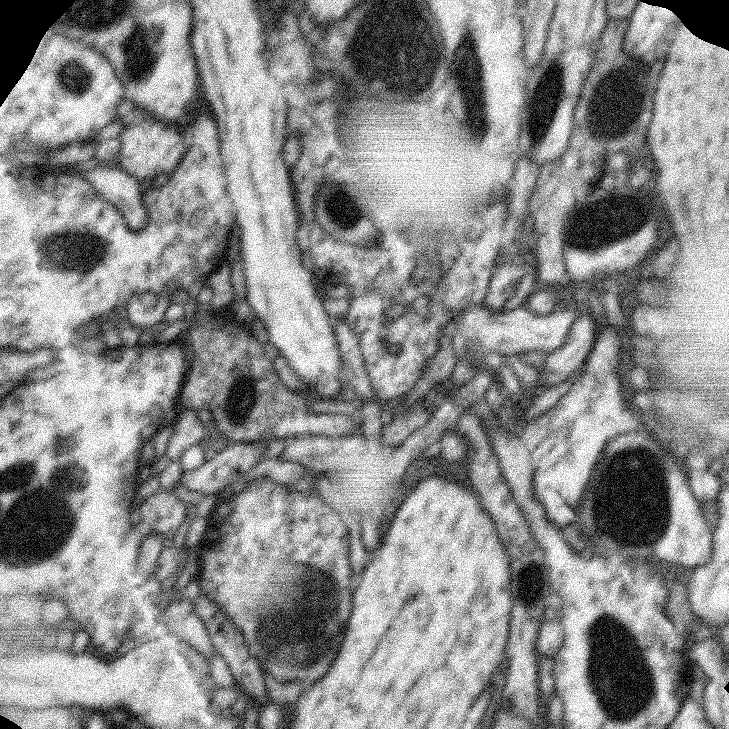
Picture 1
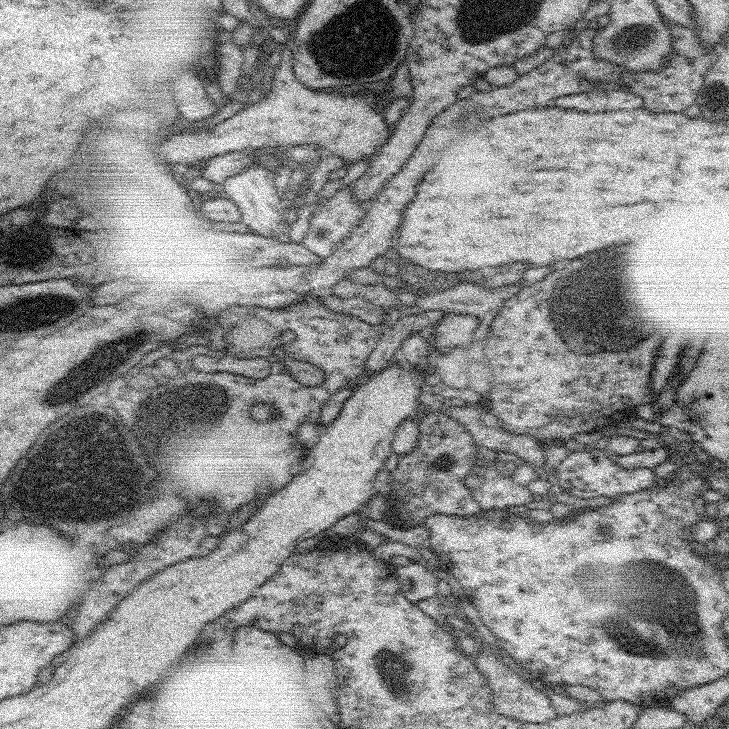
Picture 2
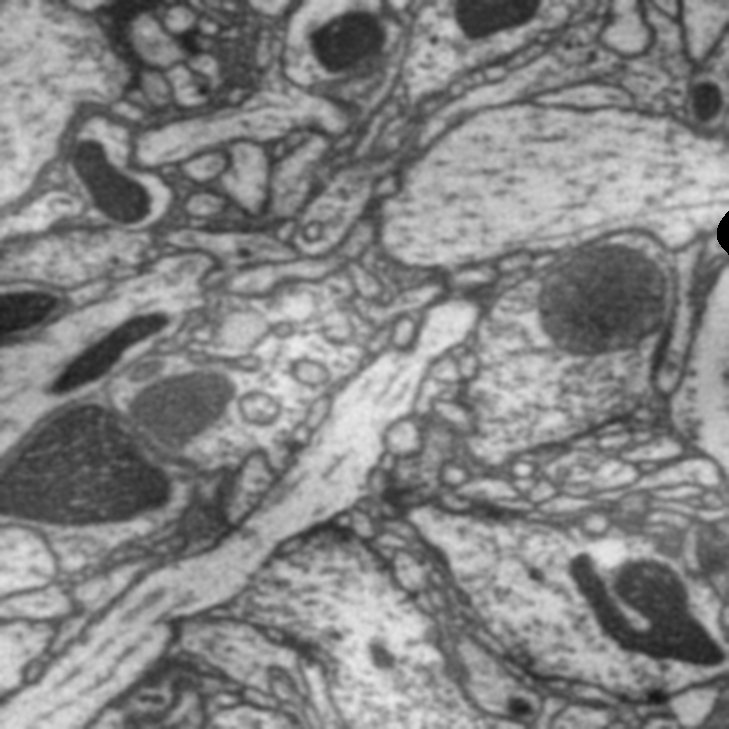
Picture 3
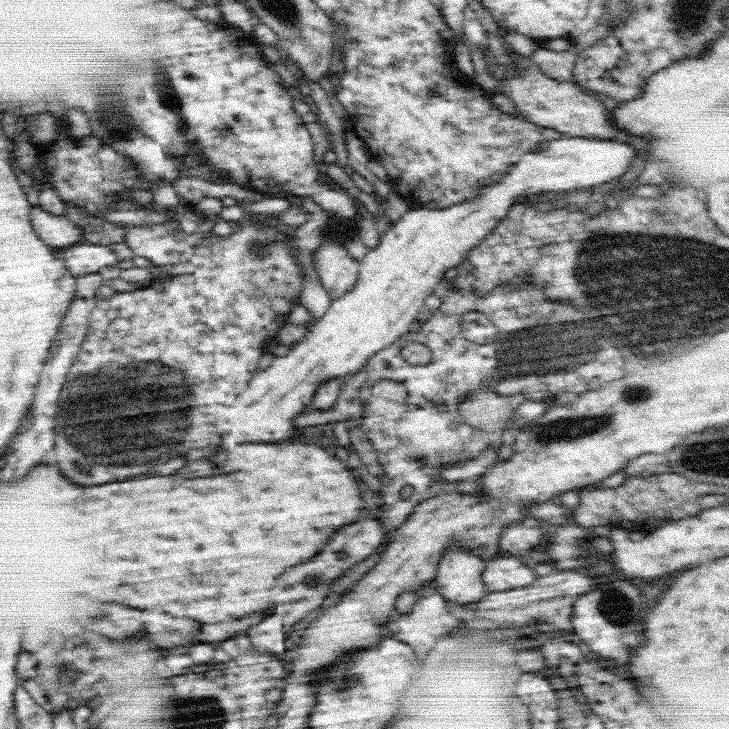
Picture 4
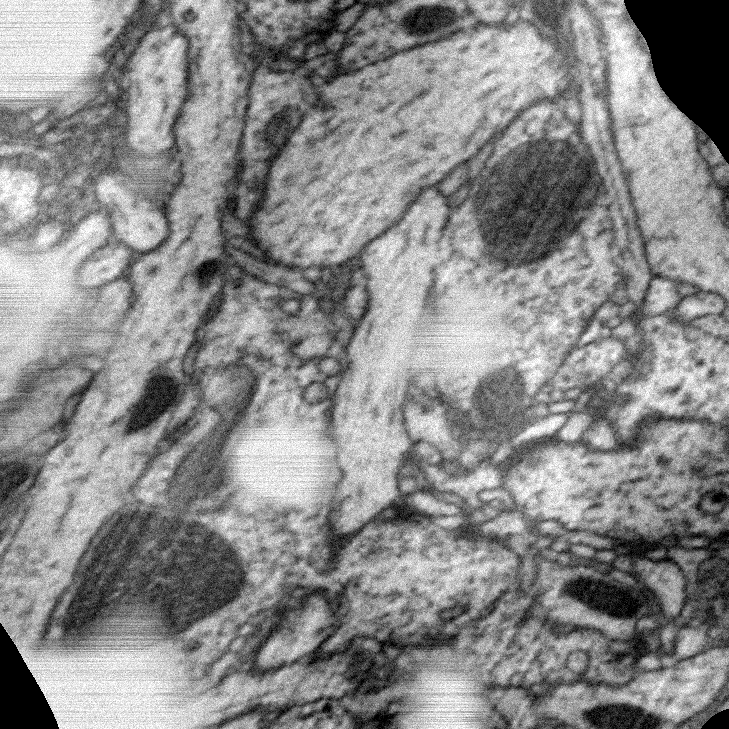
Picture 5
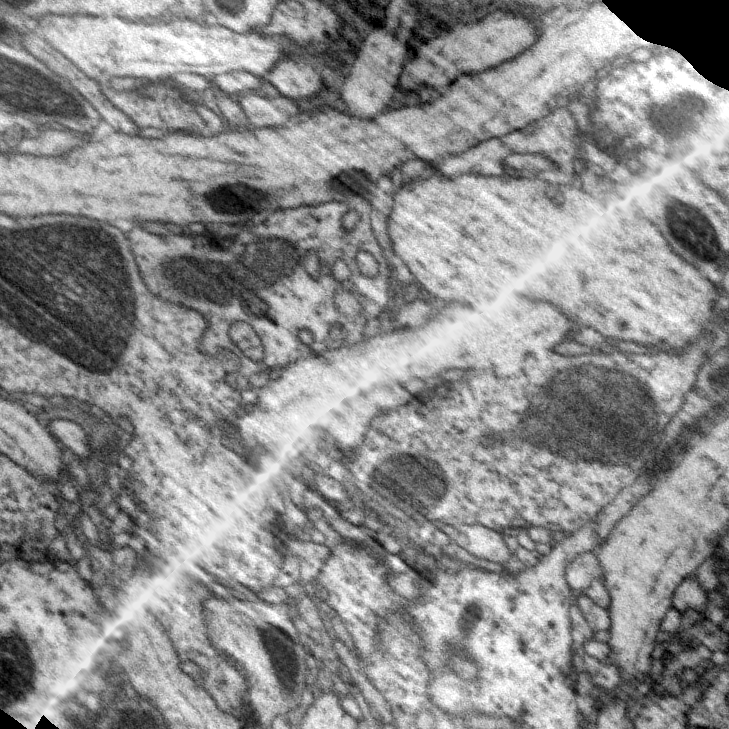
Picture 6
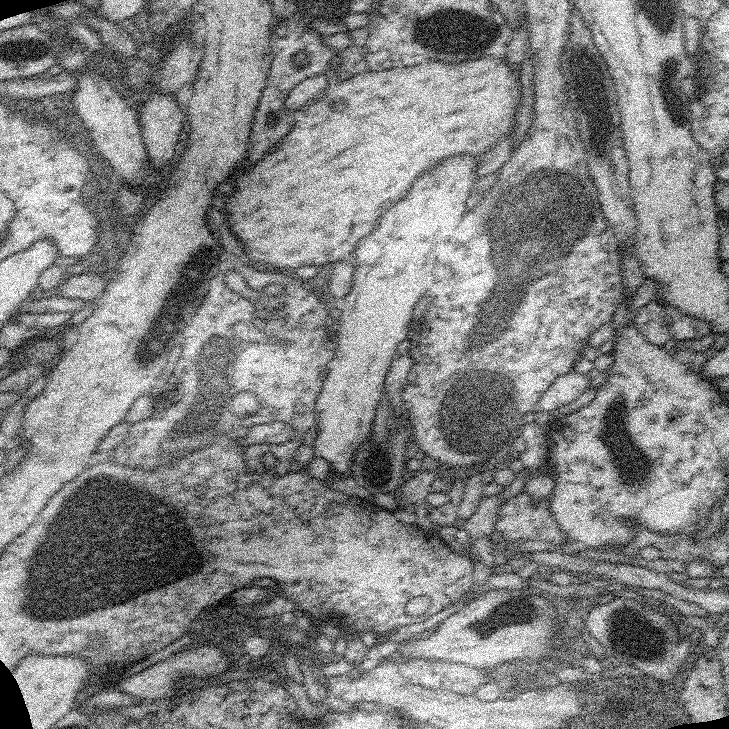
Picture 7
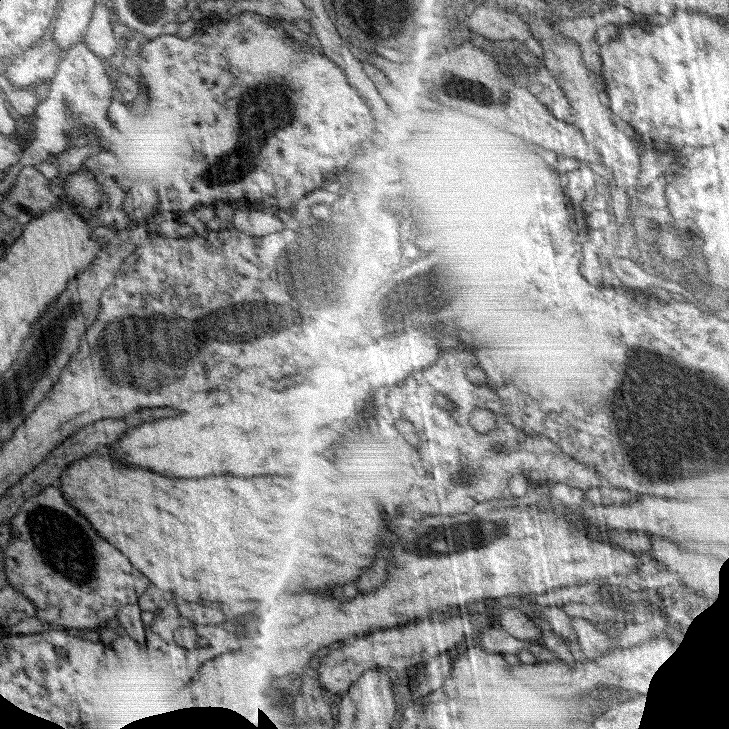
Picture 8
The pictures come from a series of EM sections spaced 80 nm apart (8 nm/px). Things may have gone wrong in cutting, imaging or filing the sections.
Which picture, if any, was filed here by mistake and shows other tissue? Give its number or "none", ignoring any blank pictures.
none

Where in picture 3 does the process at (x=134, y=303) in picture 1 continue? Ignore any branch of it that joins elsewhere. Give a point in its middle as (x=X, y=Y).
(x=411, y=574)

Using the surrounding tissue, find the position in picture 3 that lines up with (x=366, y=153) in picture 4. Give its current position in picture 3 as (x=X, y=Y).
(x=389, y=561)

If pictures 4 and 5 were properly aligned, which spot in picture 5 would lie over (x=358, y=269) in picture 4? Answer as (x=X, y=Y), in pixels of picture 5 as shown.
(x=414, y=430)

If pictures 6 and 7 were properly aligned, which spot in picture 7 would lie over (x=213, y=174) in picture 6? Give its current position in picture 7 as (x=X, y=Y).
(x=121, y=358)

